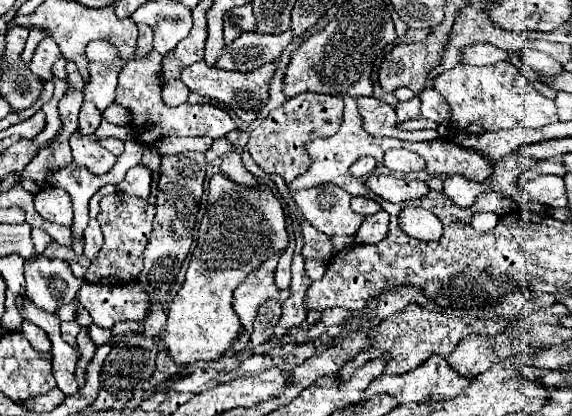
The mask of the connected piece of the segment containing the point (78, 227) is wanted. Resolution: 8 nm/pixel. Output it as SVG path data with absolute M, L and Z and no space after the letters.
M70 163L46 177L48 183L68 191L72 199L74 217L71 231L74 237L83 241L83 233L89 222L88 204L90 197L102 187L98 177L86 167Z

